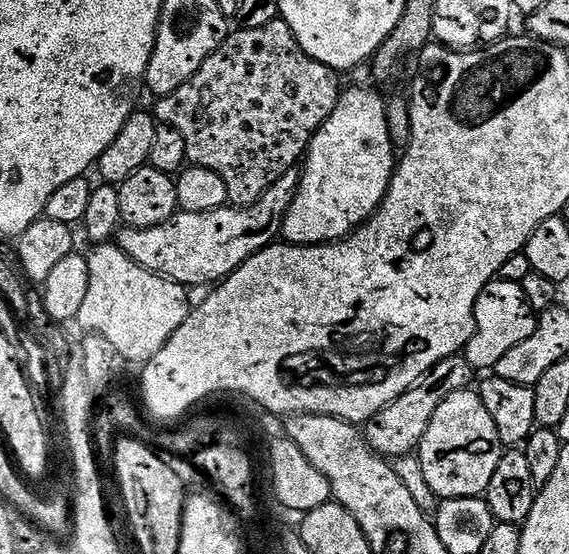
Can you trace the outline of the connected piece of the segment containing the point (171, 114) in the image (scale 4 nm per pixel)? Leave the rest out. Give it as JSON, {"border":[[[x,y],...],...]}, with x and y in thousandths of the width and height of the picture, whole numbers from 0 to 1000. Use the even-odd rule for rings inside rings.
{"border":[[[483,43],[429,52],[411,61],[388,88],[387,83],[374,87],[351,126],[325,153],[272,184],[272,213],[320,244],[325,285],[359,303],[337,307],[334,323],[311,325],[309,361],[322,383],[364,384],[392,375],[402,365],[401,348],[415,361],[409,365],[424,372],[441,368],[446,357],[457,356],[476,338],[487,319],[511,307],[520,289],[529,289],[555,235],[573,217],[573,197],[548,170],[548,153],[573,152],[580,139],[578,126],[508,79],[513,58],[506,45]]]}

